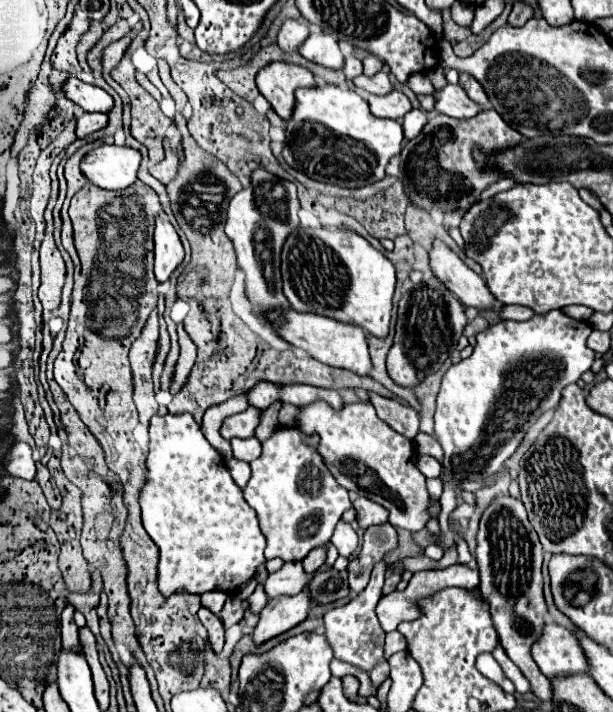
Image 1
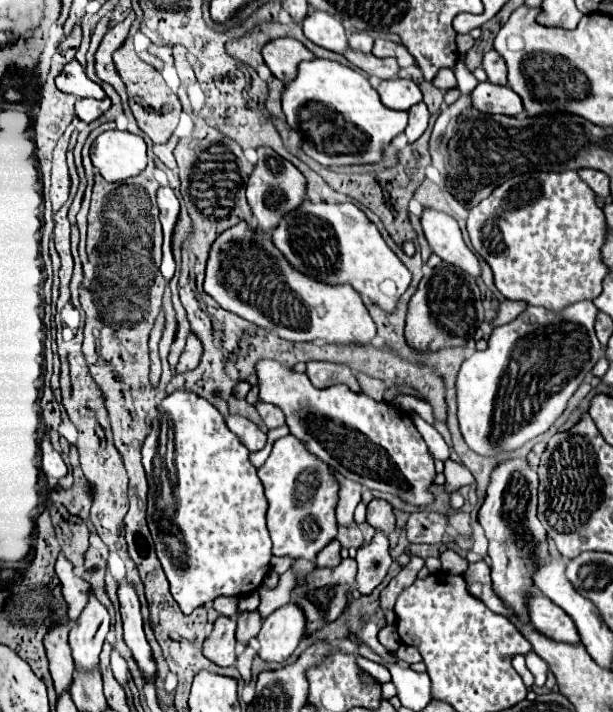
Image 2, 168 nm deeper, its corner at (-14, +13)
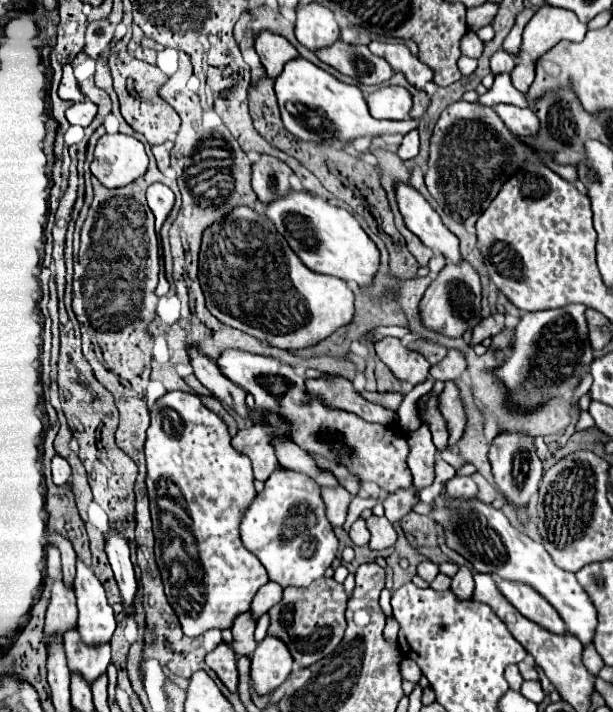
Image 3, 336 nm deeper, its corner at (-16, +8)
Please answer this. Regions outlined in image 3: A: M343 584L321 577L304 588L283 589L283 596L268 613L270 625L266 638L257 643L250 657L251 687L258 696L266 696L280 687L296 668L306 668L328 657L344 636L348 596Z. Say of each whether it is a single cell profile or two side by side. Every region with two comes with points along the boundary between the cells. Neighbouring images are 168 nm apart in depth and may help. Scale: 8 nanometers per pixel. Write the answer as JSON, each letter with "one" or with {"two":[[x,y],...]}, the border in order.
{"A":{"two":[[267,635],[271,634],[284,643],[291,655],[294,666]]}}

